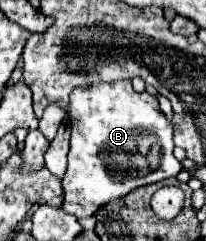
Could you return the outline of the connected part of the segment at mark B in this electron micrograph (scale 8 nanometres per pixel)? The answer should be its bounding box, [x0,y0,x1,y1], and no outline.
[62,81,182,217]

